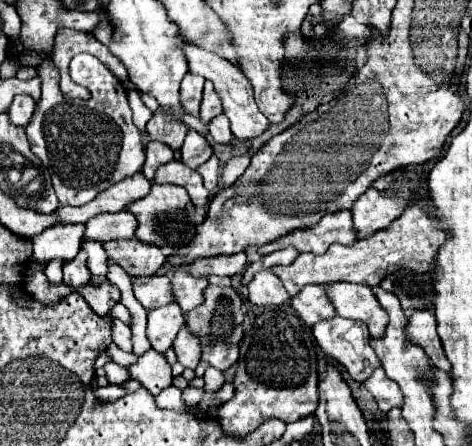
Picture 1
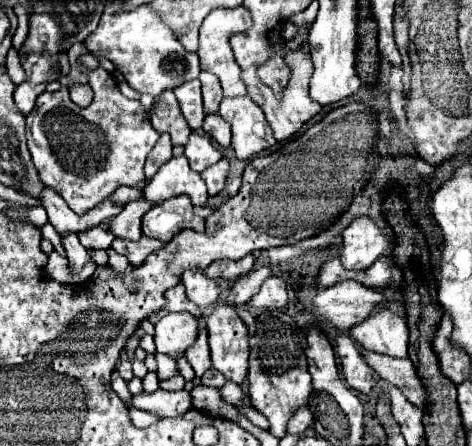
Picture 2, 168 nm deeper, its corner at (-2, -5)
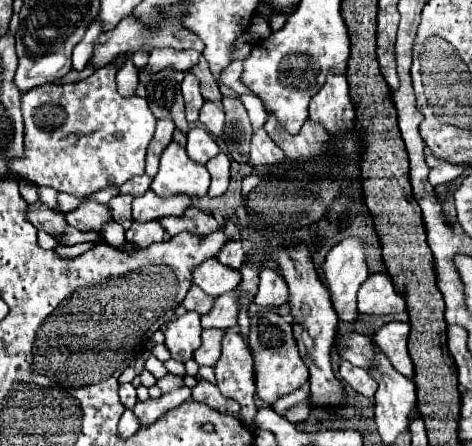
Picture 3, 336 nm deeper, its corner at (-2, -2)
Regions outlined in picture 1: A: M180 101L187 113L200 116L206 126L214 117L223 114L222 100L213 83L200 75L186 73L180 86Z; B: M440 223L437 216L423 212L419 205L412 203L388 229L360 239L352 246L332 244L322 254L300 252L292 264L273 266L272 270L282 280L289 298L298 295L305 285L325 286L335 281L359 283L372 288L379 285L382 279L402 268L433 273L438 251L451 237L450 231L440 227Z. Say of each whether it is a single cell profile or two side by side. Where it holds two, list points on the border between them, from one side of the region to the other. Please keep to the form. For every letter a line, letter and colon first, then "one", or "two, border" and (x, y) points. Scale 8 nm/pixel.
A: two, border (205, 80), (198, 109), (199, 115)
B: one

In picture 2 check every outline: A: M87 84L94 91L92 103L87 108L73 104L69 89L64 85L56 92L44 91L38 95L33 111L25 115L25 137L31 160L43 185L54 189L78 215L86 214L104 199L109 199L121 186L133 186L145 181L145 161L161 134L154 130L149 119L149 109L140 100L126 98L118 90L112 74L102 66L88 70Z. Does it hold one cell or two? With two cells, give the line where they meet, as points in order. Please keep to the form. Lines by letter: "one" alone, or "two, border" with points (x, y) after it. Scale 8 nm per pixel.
A: one

